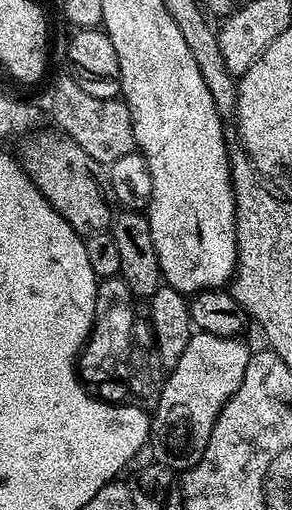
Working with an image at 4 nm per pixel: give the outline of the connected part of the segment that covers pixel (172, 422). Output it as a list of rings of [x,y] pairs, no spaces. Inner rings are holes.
[[[196,331],[190,337],[190,345],[182,352],[178,365],[174,365],[167,372],[162,386],[159,388],[160,400],[156,403],[156,415],[150,419],[150,451],[157,460],[163,463],[167,470],[173,473],[191,471],[202,461],[202,453],[206,453],[206,445],[210,441],[210,433],[220,416],[220,410],[226,401],[242,385],[242,377],[246,377],[246,365],[250,358],[250,350],[244,344],[243,338],[214,337],[214,333]]]

